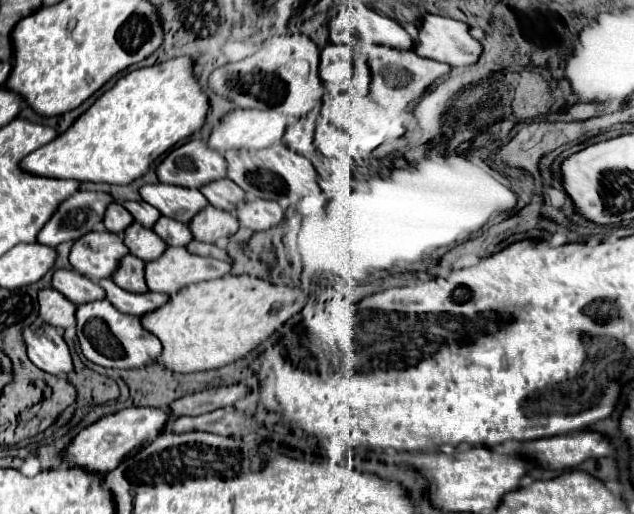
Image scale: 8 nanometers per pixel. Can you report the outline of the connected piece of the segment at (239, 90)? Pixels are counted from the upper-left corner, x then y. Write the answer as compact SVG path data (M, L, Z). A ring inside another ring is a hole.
M276 36L264 42L254 56L214 70L210 76L210 84L214 92L230 98L240 108L274 110L274 112L282 112L286 108L286 116L296 118L296 116L308 116L310 112L316 114L324 98L328 96L318 76L318 66L320 66L320 50L310 38Z

